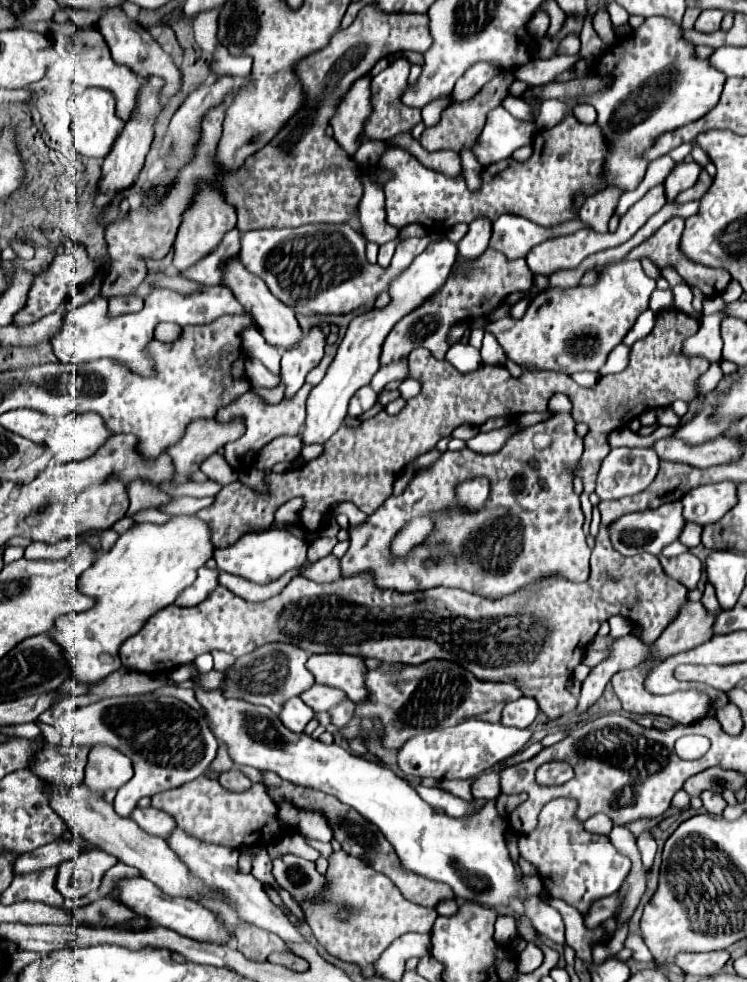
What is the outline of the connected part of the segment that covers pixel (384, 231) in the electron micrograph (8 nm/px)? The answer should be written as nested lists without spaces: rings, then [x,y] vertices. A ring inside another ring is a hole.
[[[370,177],[362,179],[364,195],[358,203],[358,219],[362,225],[362,233],[368,241],[384,245],[398,237],[398,229],[386,223],[384,211],[384,191],[370,181]]]

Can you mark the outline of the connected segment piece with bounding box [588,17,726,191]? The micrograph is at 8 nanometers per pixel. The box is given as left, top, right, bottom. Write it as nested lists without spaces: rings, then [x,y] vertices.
[[[648,17],[642,27],[638,27],[632,35],[620,39],[620,43],[616,45],[610,45],[598,59],[598,73],[610,75],[614,79],[612,89],[588,99],[588,103],[594,105],[598,113],[596,123],[604,139],[608,141],[608,145],[612,145],[610,157],[606,157],[602,165],[600,179],[606,187],[618,187],[624,191],[634,189],[634,185],[642,181],[648,167],[644,151],[650,149],[662,133],[678,129],[688,121],[696,121],[698,117],[704,117],[718,103],[722,85],[726,81],[726,75],[718,73],[706,59],[694,57],[694,47],[686,45],[686,41],[678,37],[678,25],[674,25],[674,21],[666,17]]]

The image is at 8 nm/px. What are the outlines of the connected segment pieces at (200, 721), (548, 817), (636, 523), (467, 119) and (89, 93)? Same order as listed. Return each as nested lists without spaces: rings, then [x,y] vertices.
[[[146,693],[146,695],[132,695],[132,697],[112,697],[112,699],[102,699],[96,703],[90,703],[86,707],[78,707],[58,719],[54,719],[52,723],[54,727],[58,727],[58,731],[62,733],[64,741],[68,745],[98,745],[98,743],[106,743],[116,747],[118,751],[126,753],[132,759],[134,765],[134,777],[126,783],[126,787],[120,787],[120,793],[114,799],[114,811],[120,817],[128,817],[130,811],[136,807],[138,799],[142,797],[152,797],[160,791],[166,789],[174,789],[182,783],[188,783],[196,777],[200,777],[210,763],[216,757],[216,749],[218,749],[218,741],[214,737],[214,733],[208,727],[208,721],[194,711],[192,707],[188,707],[186,703],[182,703],[176,697],[170,695],[156,695],[156,693]]]
[[[554,799],[546,803],[534,833],[520,835],[516,845],[520,855],[538,867],[540,879],[552,897],[564,899],[580,913],[586,913],[590,901],[614,895],[620,889],[630,871],[630,859],[622,855],[606,835],[584,831],[582,823],[574,817],[574,811],[576,801],[572,799]]]
[[[664,503],[658,509],[646,509],[646,511],[634,511],[618,517],[614,523],[608,525],[608,535],[612,547],[622,553],[622,555],[638,555],[638,553],[652,553],[660,555],[662,545],[668,545],[670,541],[678,539],[680,531],[684,527],[684,517],[682,517],[682,503]]]
[[[494,77],[492,81],[488,81],[472,99],[468,101],[462,101],[462,103],[454,103],[450,105],[444,113],[442,113],[442,119],[438,125],[434,127],[428,127],[424,133],[422,133],[422,147],[428,149],[428,151],[440,151],[440,149],[454,149],[454,151],[460,151],[464,145],[474,145],[474,137],[478,137],[478,133],[482,131],[482,125],[486,121],[486,113],[494,107],[498,107],[504,99],[504,81]]]
[[[88,87],[82,95],[72,95],[68,99],[68,109],[72,113],[72,133],[74,133],[74,147],[84,157],[98,157],[104,159],[114,143],[114,137],[120,133],[124,121],[116,115],[116,99],[110,91],[100,87]]]

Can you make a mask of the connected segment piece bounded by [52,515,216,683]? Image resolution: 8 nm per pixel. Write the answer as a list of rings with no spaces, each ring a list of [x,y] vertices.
[[[178,515],[164,525],[136,523],[120,535],[114,547],[102,553],[78,581],[78,591],[96,599],[94,609],[56,619],[58,633],[52,637],[64,647],[76,679],[94,683],[120,669],[118,649],[124,637],[138,633],[150,615],[168,607],[196,579],[196,571],[212,559],[214,549],[212,527],[196,515]]]

